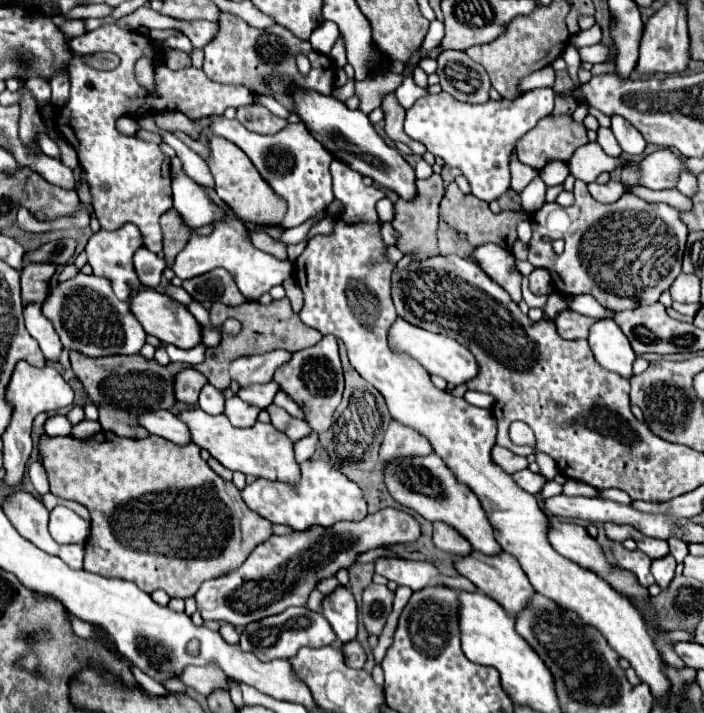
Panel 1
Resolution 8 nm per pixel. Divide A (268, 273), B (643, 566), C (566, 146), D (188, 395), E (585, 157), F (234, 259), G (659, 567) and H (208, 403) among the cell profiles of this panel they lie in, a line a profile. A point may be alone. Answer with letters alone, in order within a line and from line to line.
A F
B
C
D
E
G
H

